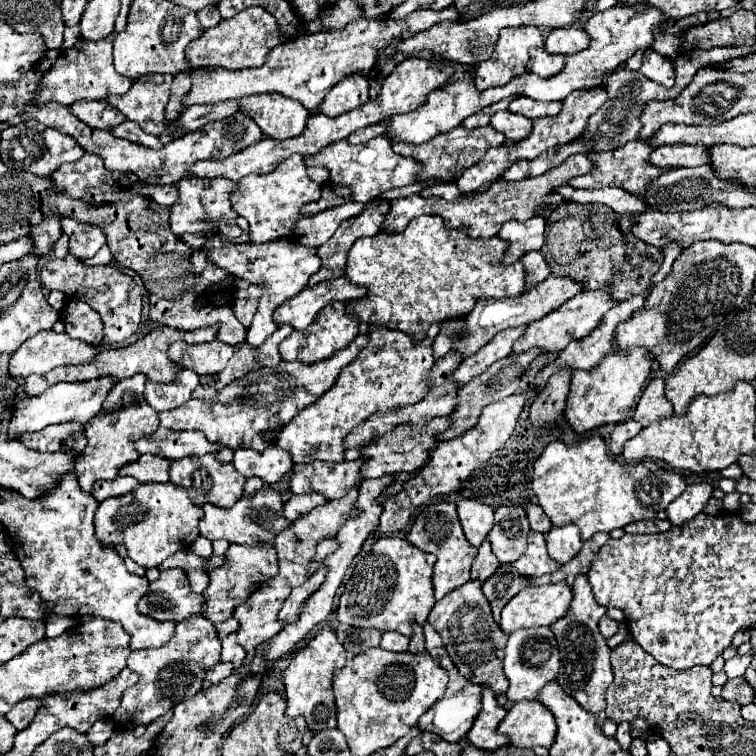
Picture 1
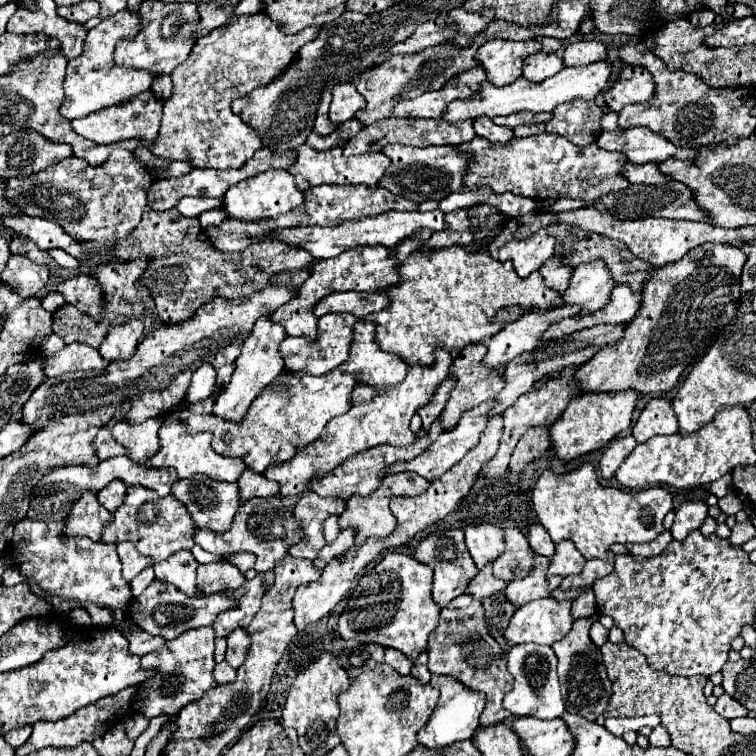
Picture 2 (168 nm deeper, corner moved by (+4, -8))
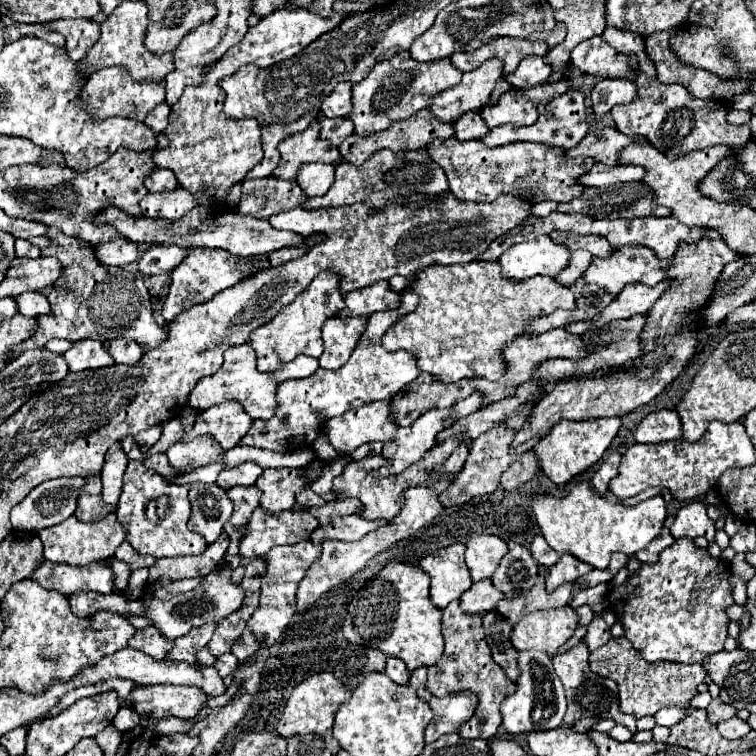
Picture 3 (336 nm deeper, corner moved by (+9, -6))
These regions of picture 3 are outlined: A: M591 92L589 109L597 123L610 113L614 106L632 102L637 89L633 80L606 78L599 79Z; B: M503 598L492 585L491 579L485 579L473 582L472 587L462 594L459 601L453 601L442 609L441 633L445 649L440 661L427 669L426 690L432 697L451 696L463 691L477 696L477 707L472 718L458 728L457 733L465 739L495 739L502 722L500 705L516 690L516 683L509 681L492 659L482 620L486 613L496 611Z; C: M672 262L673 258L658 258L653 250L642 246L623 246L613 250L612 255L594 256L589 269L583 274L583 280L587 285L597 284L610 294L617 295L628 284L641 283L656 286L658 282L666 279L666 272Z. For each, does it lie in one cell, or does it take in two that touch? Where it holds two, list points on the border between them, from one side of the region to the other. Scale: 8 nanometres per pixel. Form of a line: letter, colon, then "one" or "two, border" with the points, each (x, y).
A: one
B: two, border (459, 601), (459, 607), (466, 613), (478, 614), (481, 617)
C: one

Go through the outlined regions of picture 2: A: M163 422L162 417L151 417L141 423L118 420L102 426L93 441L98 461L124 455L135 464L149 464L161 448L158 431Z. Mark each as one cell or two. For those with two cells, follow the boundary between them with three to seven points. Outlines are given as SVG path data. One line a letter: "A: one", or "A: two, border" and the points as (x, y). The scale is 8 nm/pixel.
A: two, border (102, 429), (104, 428), (121, 445), (124, 449), (124, 454)

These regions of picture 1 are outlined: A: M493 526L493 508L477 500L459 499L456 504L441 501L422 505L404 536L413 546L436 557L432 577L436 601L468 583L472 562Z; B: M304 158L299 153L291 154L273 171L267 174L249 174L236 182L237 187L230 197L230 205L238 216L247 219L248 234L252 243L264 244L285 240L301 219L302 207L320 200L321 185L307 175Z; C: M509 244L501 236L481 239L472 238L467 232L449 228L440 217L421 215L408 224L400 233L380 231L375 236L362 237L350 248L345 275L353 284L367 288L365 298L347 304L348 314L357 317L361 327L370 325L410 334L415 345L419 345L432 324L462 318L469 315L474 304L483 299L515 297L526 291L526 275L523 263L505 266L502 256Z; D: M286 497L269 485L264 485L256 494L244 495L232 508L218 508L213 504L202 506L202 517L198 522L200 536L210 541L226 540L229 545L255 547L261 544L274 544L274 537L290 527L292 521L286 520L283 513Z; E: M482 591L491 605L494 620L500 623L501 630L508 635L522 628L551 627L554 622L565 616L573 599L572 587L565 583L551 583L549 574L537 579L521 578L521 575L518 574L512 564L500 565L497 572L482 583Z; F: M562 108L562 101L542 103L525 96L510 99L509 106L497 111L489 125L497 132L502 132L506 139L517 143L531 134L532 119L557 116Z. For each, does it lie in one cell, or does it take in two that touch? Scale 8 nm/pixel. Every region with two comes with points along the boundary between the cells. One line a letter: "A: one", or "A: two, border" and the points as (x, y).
A: two, border (456, 504), (456, 512), (463, 535), (472, 545), (478, 548)
B: one
C: one
D: one
E: two, border (550, 583), (530, 584), (523, 587), (504, 605), (500, 612), (499, 621)
F: two, border (506, 109), (519, 113), (531, 119)

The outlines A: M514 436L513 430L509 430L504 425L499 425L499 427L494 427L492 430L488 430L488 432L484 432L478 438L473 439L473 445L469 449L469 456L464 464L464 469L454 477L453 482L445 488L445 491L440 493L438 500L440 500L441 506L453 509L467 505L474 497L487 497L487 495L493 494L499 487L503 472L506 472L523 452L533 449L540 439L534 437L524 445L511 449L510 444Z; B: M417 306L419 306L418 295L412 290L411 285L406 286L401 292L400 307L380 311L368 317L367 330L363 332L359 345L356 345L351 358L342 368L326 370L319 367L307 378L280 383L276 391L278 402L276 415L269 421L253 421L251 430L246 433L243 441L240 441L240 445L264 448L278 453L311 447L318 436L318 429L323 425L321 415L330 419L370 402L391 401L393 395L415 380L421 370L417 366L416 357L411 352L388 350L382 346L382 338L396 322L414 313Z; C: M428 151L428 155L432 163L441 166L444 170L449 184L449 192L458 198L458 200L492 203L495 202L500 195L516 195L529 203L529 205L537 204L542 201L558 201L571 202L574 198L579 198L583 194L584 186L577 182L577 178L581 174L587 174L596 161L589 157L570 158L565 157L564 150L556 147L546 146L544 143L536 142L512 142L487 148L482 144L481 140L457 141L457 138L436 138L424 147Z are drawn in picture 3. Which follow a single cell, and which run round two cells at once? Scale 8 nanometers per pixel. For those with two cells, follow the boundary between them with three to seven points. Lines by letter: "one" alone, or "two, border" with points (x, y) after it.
A: one
B: one
C: one

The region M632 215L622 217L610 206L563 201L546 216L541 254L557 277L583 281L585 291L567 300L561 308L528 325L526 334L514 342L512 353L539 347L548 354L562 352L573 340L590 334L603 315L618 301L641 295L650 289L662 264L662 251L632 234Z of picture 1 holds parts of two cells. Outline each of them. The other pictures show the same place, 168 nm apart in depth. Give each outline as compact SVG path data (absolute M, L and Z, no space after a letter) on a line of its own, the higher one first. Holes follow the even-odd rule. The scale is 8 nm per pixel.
M563 201L546 216L541 254L557 277L583 281L585 291L607 291L615 300L628 300L650 289L662 264L662 251L632 234L632 215L622 217L610 206Z
M583 291L583 293L567 300L567 303L563 304L558 310L549 312L541 319L528 325L526 334L522 334L520 339L514 342L512 353L529 351L530 348L539 347L544 353L558 355L571 341L580 340L595 330L601 323L603 315L609 309L614 308L617 303L618 300L611 297L607 291Z

